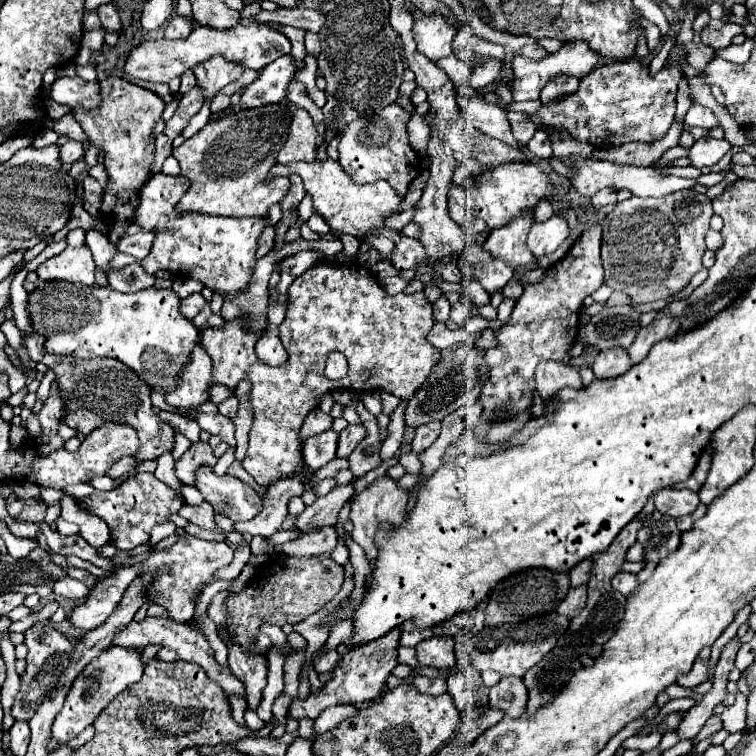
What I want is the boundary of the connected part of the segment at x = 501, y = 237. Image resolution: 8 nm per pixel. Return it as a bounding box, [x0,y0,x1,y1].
[483,211,535,271]

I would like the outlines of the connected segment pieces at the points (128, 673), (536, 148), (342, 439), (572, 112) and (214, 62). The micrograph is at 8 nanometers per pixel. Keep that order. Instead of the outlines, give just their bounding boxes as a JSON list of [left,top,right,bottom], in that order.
[[51,647,145,743],[527,129,551,159],[337,423,365,457],[529,59,683,147],[193,57,243,101]]

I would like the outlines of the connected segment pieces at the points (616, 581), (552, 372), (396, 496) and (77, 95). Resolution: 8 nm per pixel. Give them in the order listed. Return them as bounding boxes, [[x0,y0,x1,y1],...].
[[611,571,638,597],[535,361,583,401],[351,475,409,561],[51,77,101,107]]

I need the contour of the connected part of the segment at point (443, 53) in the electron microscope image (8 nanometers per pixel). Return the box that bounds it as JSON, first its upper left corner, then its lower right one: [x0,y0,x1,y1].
[413,15,457,61]

